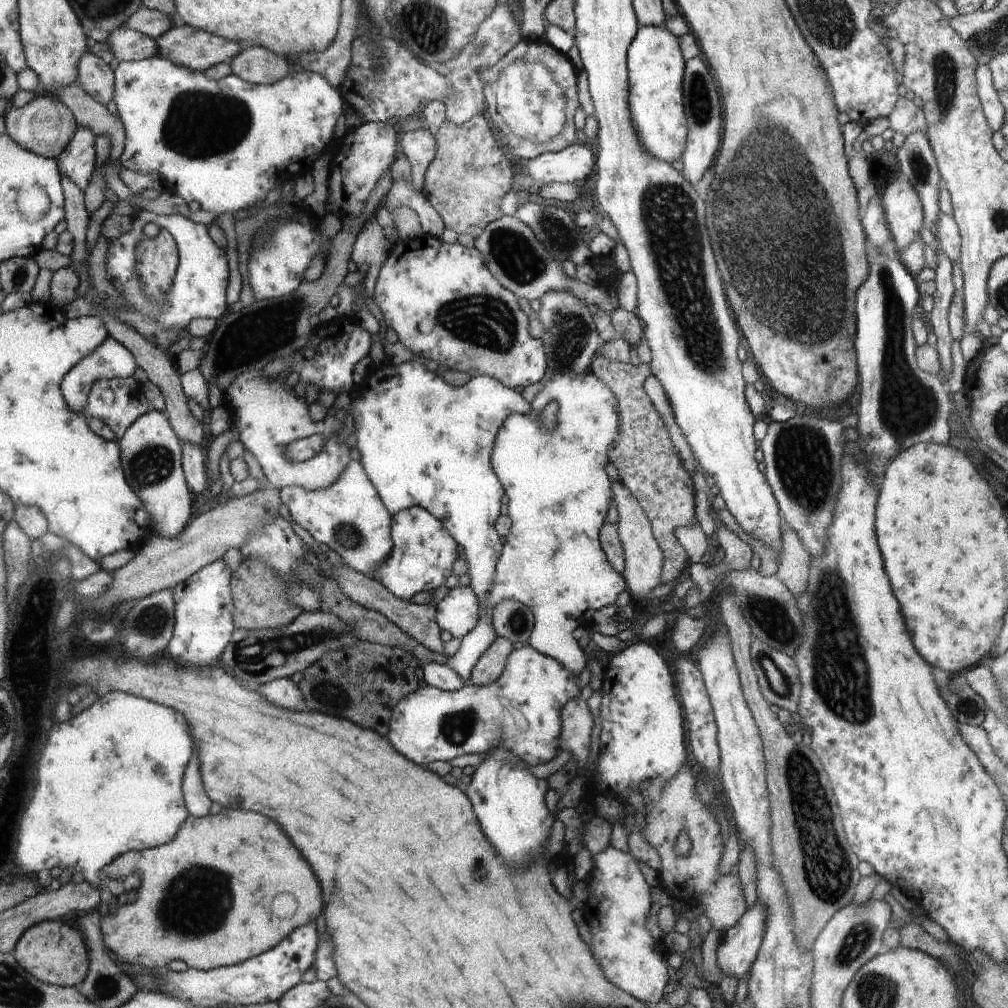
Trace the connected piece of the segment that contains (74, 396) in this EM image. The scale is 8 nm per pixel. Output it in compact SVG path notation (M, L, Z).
M108 336L92 354L88 354L86 358L82 358L82 360L66 374L60 383L61 393L63 394L64 400L68 403L70 410L80 412L80 410L84 410L84 407L88 404L88 394L90 394L93 381L102 380L102 378L113 379L119 377L120 379L124 379L133 377L137 368L136 360L134 360L134 356L130 354L130 350L117 340L114 340L112 336Z

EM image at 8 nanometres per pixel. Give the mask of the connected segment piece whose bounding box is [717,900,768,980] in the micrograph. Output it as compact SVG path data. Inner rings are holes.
M760 901L747 908L742 918L719 938L717 965L724 975L741 980L751 971L764 938L768 908Z

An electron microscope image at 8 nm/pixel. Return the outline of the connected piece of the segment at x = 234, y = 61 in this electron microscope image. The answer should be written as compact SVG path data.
M246 44L229 62L232 75L257 85L270 85L286 78L290 72L286 57L271 50Z

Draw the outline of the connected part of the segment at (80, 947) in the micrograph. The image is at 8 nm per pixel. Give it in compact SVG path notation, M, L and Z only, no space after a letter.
M62 918L28 927L15 943L14 958L26 972L46 984L77 987L88 974L89 952L83 935L64 924Z

